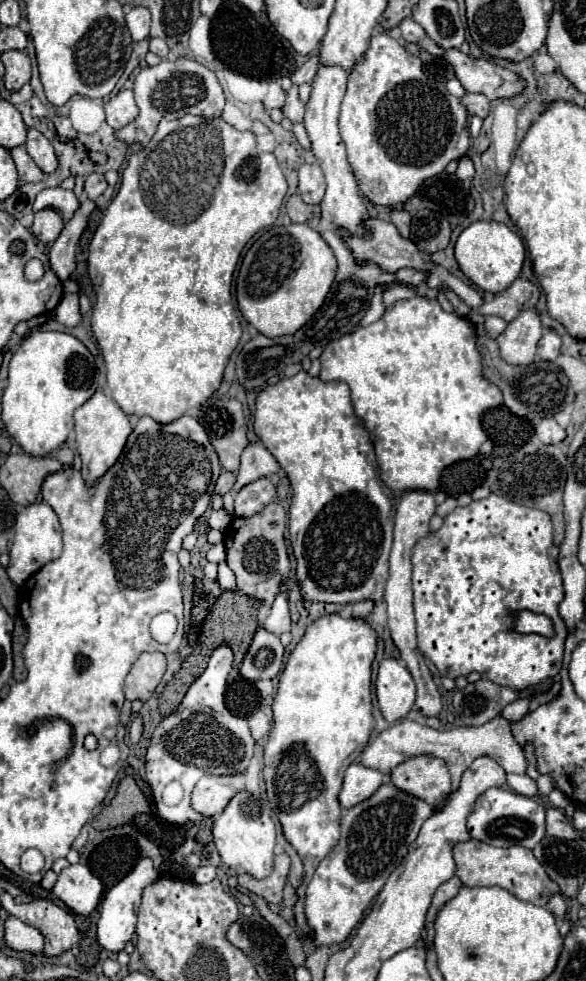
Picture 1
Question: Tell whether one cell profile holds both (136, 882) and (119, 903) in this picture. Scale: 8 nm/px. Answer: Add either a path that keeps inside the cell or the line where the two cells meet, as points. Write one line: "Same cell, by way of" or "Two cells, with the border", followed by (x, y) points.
Same cell, by way of (123, 889)

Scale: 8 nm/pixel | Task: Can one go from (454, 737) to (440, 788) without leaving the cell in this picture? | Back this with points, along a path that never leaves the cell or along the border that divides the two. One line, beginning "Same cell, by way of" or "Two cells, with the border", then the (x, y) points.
Two cells, with the border (389, 777), (392, 770), (408, 760), (408, 758), (423, 755), (433, 756), (441, 758), (446, 762), (448, 770), (451, 772), (451, 787), (453, 790)

